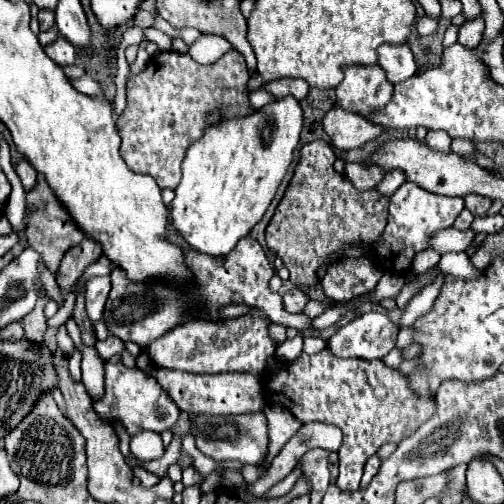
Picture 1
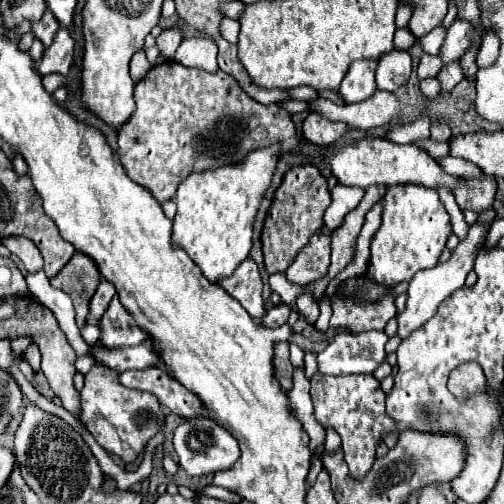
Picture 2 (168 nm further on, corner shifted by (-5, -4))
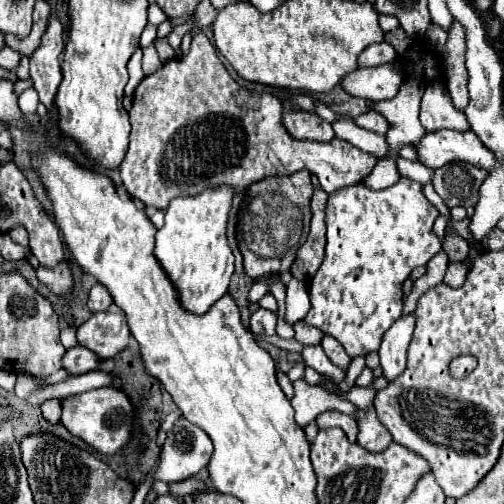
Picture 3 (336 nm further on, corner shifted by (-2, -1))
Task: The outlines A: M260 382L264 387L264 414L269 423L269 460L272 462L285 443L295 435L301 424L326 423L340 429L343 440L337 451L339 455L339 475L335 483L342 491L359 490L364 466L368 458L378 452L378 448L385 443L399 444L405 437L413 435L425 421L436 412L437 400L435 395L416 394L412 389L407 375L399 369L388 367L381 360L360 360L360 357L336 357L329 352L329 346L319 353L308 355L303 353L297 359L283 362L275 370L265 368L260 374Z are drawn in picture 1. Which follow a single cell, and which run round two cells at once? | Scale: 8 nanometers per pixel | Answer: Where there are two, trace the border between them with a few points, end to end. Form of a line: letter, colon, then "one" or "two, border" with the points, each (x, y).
A: two, border (266, 404), (281, 406), (300, 424)

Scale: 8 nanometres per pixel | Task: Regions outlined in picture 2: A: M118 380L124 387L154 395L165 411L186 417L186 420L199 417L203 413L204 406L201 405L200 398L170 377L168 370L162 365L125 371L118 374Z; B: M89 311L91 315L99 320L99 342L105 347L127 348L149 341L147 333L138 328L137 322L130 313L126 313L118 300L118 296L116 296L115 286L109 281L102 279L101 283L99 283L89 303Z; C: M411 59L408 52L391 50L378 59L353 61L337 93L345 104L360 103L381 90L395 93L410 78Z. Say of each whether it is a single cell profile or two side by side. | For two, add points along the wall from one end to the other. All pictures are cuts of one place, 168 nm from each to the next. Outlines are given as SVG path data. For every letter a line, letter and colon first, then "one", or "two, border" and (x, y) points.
A: one
B: two, border (115, 296), (110, 300), (99, 320)
C: two, border (377, 59), (374, 81), (378, 90)

